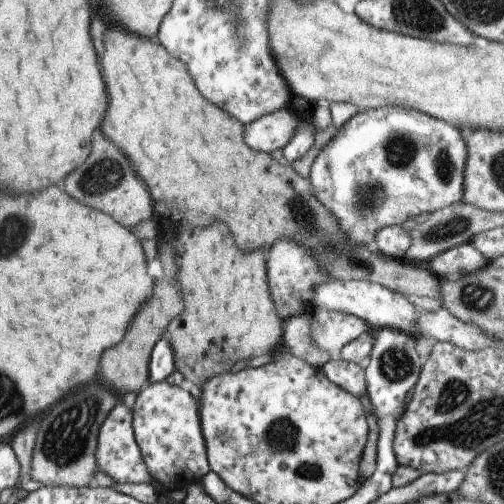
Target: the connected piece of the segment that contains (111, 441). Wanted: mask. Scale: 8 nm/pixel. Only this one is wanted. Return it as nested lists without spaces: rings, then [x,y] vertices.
[[[121,399],[100,426],[95,461],[97,470],[104,472],[106,476],[110,476],[118,484],[120,482],[134,482],[136,484],[144,482],[144,484],[151,483],[154,485],[133,433],[133,410]]]

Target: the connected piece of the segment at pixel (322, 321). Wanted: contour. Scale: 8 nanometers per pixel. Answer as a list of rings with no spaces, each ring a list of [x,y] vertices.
[[[313,311],[311,333],[313,345],[338,354],[351,340],[367,330],[367,322],[340,311]]]

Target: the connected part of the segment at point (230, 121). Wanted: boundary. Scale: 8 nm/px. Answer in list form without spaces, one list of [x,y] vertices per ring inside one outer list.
[[[112,26],[104,34],[100,66],[110,96],[106,116],[102,118],[102,132],[130,158],[145,182],[154,202],[155,220],[164,221],[164,218],[174,216],[174,220],[190,222],[200,228],[214,220],[222,220],[228,224],[236,244],[244,252],[268,248],[281,238],[294,239],[315,254],[315,259],[331,278],[378,283],[411,299],[417,296],[441,298],[442,279],[428,266],[393,259],[370,247],[352,245],[340,230],[336,218],[313,195],[311,182],[296,173],[290,164],[278,163],[271,154],[250,148],[244,138],[245,125],[213,102],[208,102],[196,90],[187,64],[174,58],[154,40]]]

